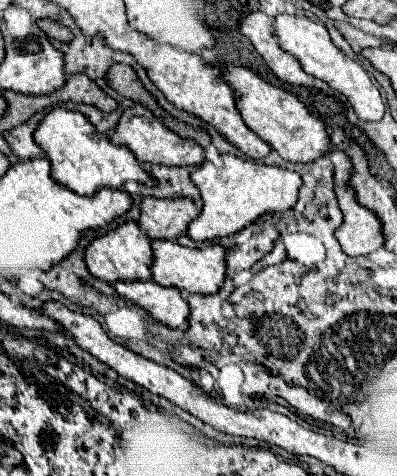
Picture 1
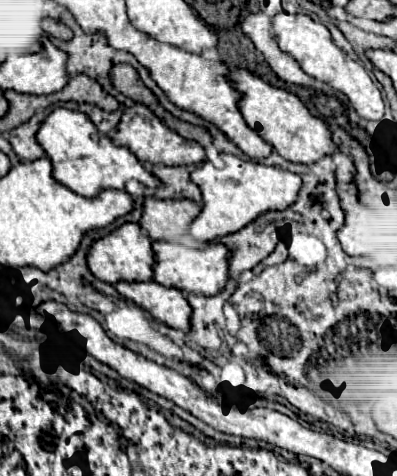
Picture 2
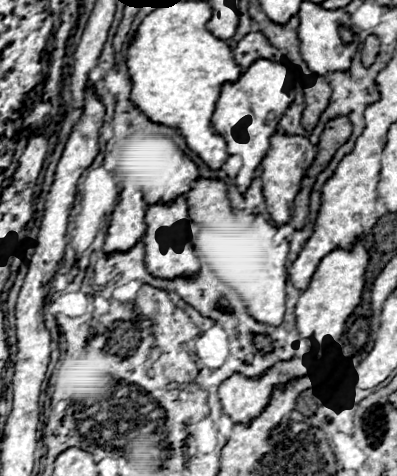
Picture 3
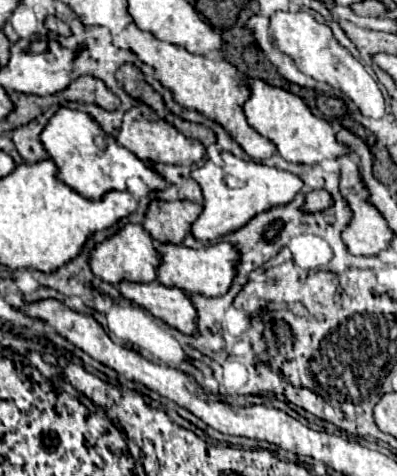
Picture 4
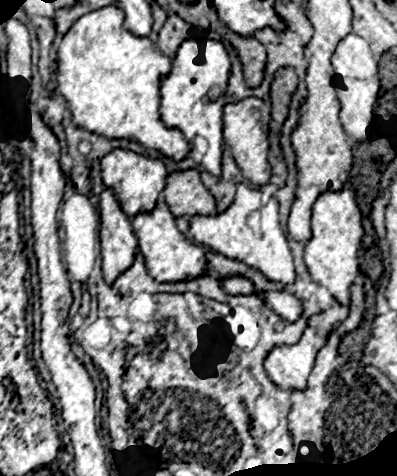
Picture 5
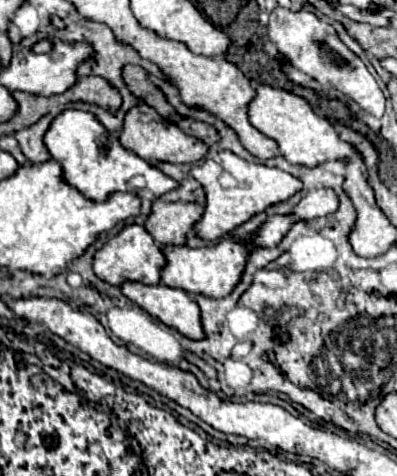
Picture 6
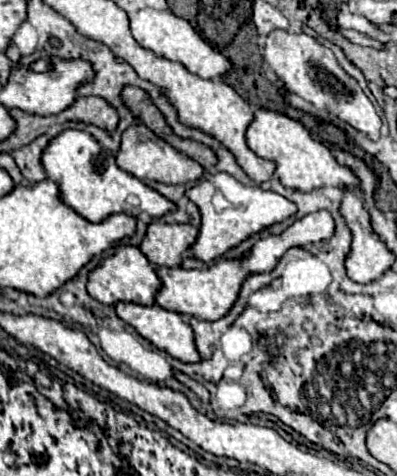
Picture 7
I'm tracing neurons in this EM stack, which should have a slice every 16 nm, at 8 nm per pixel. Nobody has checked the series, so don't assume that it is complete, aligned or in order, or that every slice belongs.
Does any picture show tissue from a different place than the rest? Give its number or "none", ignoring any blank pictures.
none

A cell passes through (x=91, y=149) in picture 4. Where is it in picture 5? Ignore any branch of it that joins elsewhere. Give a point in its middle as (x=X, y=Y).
(x=192, y=95)

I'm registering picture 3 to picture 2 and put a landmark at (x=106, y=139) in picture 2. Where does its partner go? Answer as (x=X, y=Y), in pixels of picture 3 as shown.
(x=273, y=125)

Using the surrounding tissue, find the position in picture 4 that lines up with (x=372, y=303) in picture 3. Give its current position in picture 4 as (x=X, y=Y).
(x=302, y=85)

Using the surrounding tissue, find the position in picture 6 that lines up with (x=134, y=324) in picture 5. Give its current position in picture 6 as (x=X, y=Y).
(x=248, y=338)

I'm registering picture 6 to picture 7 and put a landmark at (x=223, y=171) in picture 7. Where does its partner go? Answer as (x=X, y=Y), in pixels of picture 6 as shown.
(x=228, y=149)

